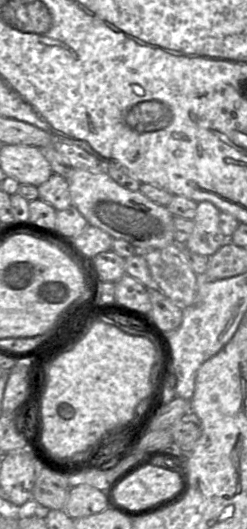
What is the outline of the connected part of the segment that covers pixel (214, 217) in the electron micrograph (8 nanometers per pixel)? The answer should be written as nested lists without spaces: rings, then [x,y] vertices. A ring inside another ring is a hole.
[[[208,201],[197,202],[194,231],[184,246],[189,251],[209,257],[228,240],[219,225],[220,210]]]

